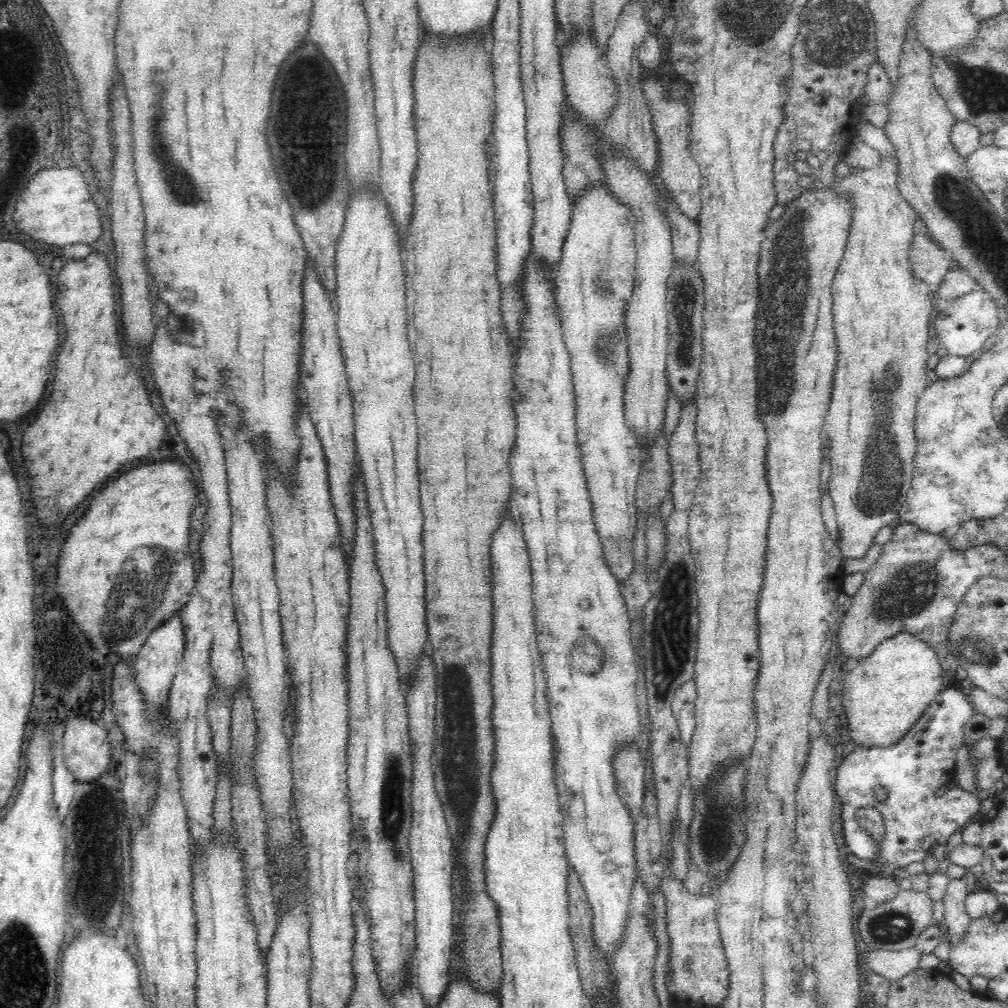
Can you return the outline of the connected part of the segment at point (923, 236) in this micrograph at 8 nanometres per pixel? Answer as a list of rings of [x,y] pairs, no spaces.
[[[924,230],[914,234],[909,248],[911,269],[929,286],[930,295],[936,294],[944,275],[950,270],[948,257]]]

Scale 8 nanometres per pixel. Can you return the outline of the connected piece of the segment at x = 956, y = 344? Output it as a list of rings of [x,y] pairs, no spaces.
[[[978,288],[954,300],[947,301],[942,311],[935,311],[932,325],[937,330],[937,342],[948,350],[948,355],[963,358],[979,352],[982,344],[997,332],[1000,326],[998,320],[998,305],[989,298],[988,293]]]

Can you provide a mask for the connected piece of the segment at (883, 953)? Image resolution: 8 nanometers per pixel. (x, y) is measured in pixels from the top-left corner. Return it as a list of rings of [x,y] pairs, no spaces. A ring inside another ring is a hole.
[[[915,946],[904,950],[876,949],[868,954],[866,962],[870,971],[892,983],[918,970],[920,955],[921,952]]]

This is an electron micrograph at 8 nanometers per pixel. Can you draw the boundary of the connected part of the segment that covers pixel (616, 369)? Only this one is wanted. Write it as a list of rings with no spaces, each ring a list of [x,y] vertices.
[[[589,183],[588,188],[572,204],[572,222],[562,244],[558,270],[553,274],[555,304],[557,311],[560,311],[563,341],[570,354],[577,437],[592,502],[593,521],[602,543],[605,563],[617,582],[626,582],[634,572],[635,487],[642,462],[637,438],[628,429],[623,409],[624,382],[630,372],[624,317],[635,287],[635,226],[636,221],[630,207],[616,199],[610,189]]]

